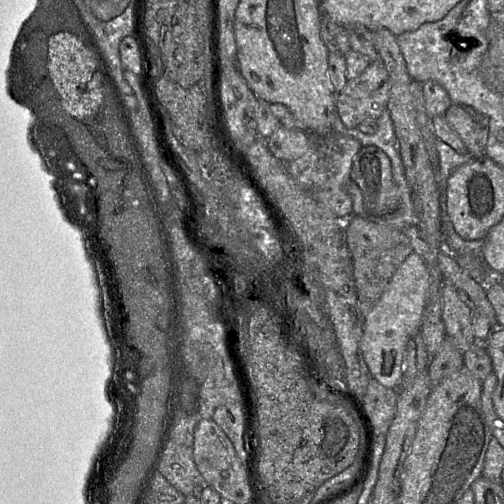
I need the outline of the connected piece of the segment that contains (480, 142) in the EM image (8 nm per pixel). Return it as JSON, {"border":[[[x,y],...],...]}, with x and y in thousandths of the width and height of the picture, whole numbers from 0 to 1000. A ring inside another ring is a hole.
{"border":[[[895,208],[885,220],[883,238],[911,268],[940,315],[960,310],[970,264],[968,234],[929,210]]]}

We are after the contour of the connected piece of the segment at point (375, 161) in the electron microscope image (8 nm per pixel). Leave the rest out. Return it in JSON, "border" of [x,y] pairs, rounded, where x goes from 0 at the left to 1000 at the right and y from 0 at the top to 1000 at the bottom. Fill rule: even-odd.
{"border":[[[746,290],[718,292],[700,315],[694,355],[720,387],[728,435],[764,437],[796,409],[772,312]]]}

